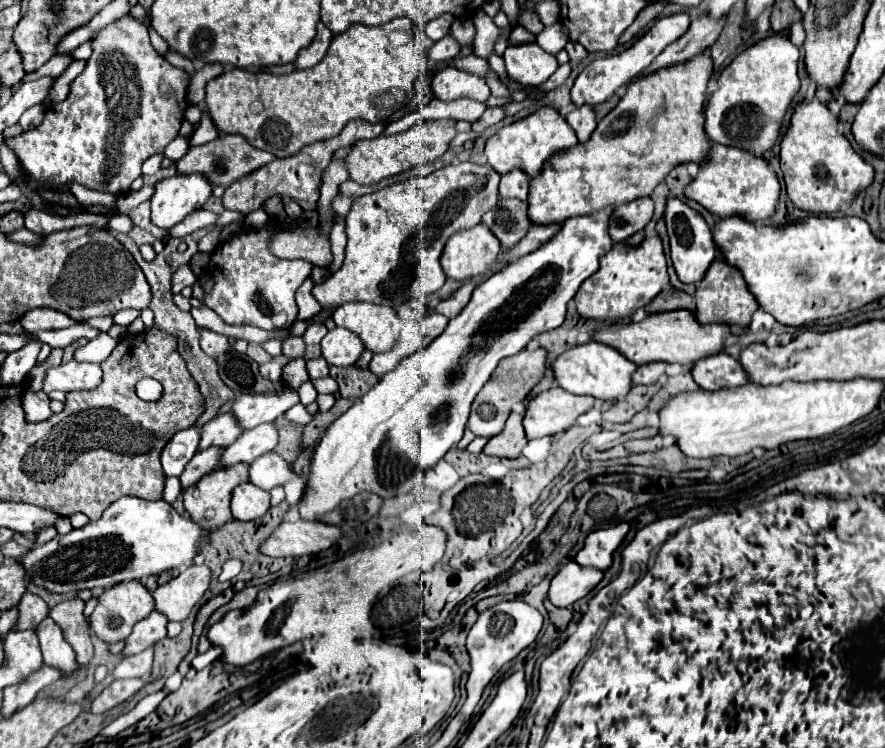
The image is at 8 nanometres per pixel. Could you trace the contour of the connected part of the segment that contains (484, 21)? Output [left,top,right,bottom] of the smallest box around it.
[473,11,499,58]

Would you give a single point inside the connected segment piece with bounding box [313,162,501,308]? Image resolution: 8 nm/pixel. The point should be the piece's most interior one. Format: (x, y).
(396, 236)

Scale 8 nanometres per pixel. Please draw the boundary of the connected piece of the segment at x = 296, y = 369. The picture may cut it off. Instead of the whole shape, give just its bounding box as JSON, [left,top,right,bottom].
[283,358,309,390]

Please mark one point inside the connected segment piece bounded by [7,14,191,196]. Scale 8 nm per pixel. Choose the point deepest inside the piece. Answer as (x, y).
(128, 104)

